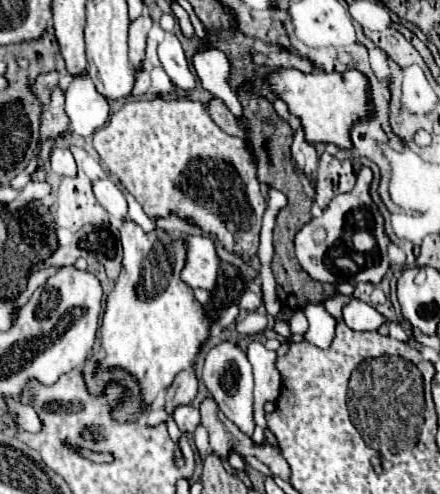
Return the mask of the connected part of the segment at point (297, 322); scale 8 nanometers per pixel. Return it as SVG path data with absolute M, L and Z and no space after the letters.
M297 310L297 312L293 314L293 318L291 318L289 326L291 326L291 332L293 332L293 334L305 334L305 332L307 332L307 328L309 328L307 318L305 318L305 314L303 314L301 310Z

